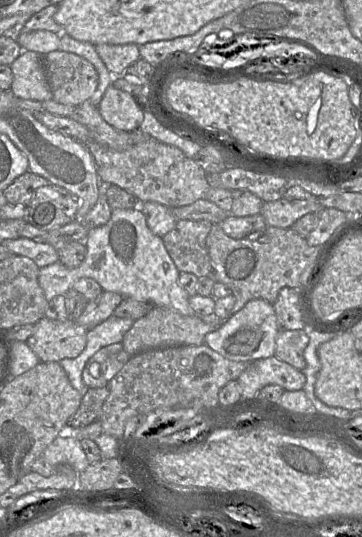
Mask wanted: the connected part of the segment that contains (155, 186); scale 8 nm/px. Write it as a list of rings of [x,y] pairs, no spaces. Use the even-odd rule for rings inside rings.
[[[46,110],[33,115],[48,129],[81,142],[91,153],[103,185],[117,185],[133,194],[141,203],[151,201],[170,208],[182,207],[205,199],[210,189],[204,169],[173,145],[148,138],[125,150],[117,151],[94,140],[89,129],[71,117],[54,115]]]

